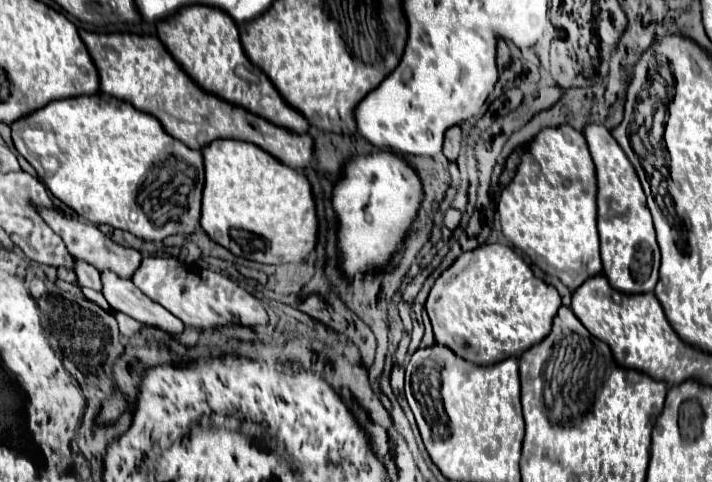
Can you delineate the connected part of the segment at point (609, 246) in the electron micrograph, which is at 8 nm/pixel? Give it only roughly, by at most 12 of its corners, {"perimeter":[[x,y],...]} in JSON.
{"perimeter":[[604,125],[596,167],[604,275],[622,293],[658,283],[660,247],[640,179]]}

